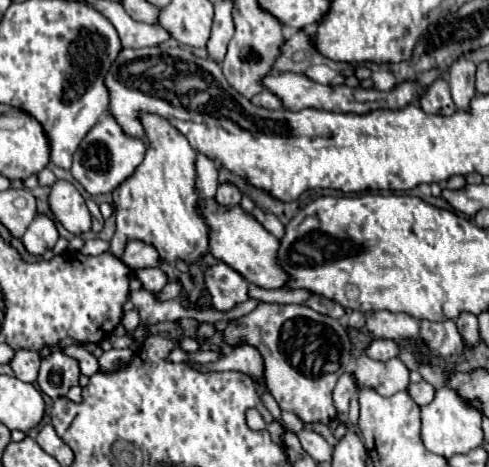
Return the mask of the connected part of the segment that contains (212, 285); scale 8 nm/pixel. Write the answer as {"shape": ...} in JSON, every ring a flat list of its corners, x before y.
{"shape":[[223,262,207,266,203,276,205,288,211,292,215,310,229,310,235,304,249,300,249,282,245,282,245,278,241,278,241,274,237,274,235,270,229,270,229,266,225,266]]}

